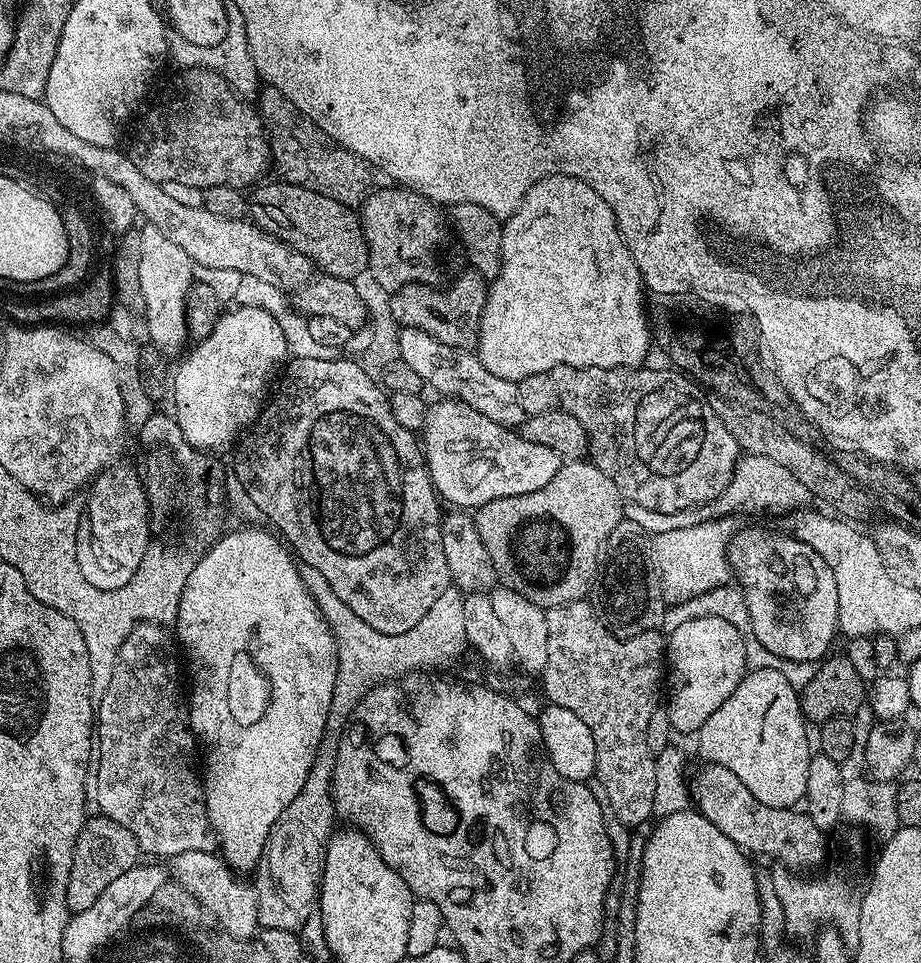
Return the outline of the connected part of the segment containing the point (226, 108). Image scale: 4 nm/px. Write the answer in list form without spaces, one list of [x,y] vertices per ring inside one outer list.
[[[189,67],[177,78],[168,100],[141,122],[130,149],[134,166],[155,184],[182,182],[195,188],[230,186],[241,190],[255,185],[270,168],[268,137],[259,111],[236,91],[225,76],[216,79]]]

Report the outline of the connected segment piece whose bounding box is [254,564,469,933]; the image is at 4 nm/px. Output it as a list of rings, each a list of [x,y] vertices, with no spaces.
[[[299,565],[300,577],[306,586],[306,590],[314,598],[318,610],[324,616],[324,621],[330,626],[332,637],[336,640],[336,653],[338,654],[338,674],[336,675],[336,685],[334,686],[334,698],[330,698],[330,714],[326,718],[326,730],[320,739],[320,745],[314,758],[314,766],[310,766],[310,774],[306,778],[306,786],[286,806],[282,818],[278,818],[276,825],[270,830],[270,838],[264,847],[264,853],[260,863],[254,869],[254,887],[256,889],[256,901],[258,902],[258,918],[260,928],[273,928],[274,930],[286,930],[287,932],[299,933],[301,926],[310,918],[310,914],[318,911],[320,903],[320,883],[324,877],[324,859],[328,849],[328,839],[332,837],[334,825],[337,823],[336,807],[332,801],[332,779],[334,778],[334,766],[336,765],[336,755],[340,749],[340,740],[344,737],[344,730],[348,726],[349,720],[356,712],[356,707],[364,700],[364,695],[375,688],[378,684],[385,682],[395,682],[417,670],[432,670],[435,664],[440,664],[443,660],[456,660],[463,654],[464,648],[469,647],[466,638],[466,621],[462,611],[465,593],[455,586],[449,586],[442,595],[426,610],[426,618],[414,626],[414,630],[406,630],[406,634],[401,636],[383,636],[378,630],[368,628],[334,594],[330,582],[322,578],[319,570],[314,570],[314,566]]]

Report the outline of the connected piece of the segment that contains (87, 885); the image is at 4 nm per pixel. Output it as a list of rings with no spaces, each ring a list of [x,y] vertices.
[[[88,816],[74,846],[74,858],[68,875],[66,886],[66,902],[69,913],[81,912],[89,906],[94,906],[98,894],[115,882],[121,874],[126,874],[141,859],[142,853],[138,846],[138,838],[126,830],[118,822],[108,816]]]

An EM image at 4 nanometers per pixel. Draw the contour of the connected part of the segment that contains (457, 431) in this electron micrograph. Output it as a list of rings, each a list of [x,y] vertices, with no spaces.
[[[440,398],[437,401],[436,405],[432,404],[427,409],[422,429],[422,451],[428,461],[428,473],[432,479],[432,485],[435,486],[441,501],[448,503],[449,500],[452,506],[460,510],[475,510],[481,508],[486,502],[494,502],[494,498],[514,498],[518,494],[534,494],[534,490],[542,490],[542,486],[546,486],[546,482],[550,482],[550,478],[554,478],[554,474],[558,474],[562,458],[557,452],[550,450],[550,446],[538,446],[538,442],[526,442],[526,438],[522,438],[519,431],[513,430],[507,424],[499,424],[486,418],[486,414],[478,414],[478,410],[474,410],[459,398]]]

